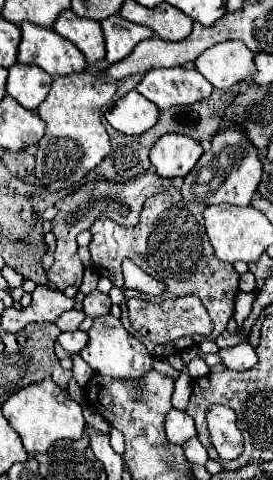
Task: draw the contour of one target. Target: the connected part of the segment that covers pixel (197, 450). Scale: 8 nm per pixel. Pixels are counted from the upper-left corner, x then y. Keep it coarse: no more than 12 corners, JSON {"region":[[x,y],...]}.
{"region":[[197,436],[183,444],[189,462],[205,464],[207,450]]}

